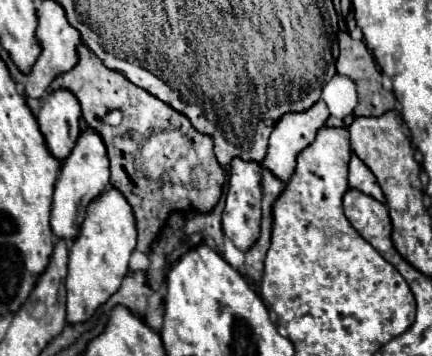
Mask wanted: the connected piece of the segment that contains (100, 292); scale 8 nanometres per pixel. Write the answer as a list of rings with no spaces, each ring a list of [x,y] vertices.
[[[109,186],[97,198],[87,204],[85,218],[77,238],[69,246],[69,266],[67,266],[67,322],[85,322],[95,314],[95,310],[107,302],[111,294],[119,288],[119,282],[129,270],[129,256],[137,244],[135,216],[133,208],[117,188]]]

